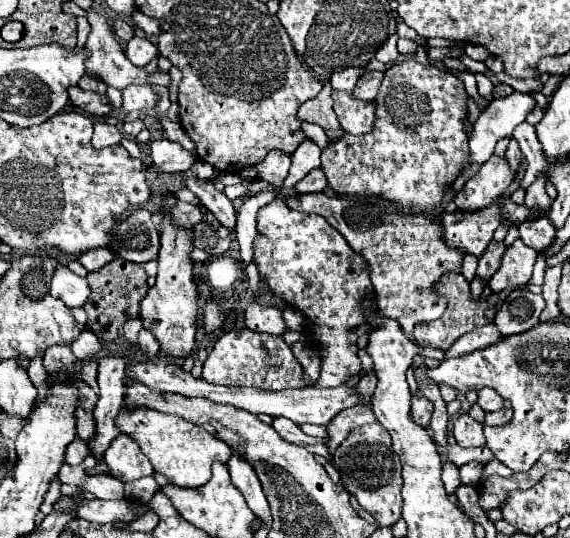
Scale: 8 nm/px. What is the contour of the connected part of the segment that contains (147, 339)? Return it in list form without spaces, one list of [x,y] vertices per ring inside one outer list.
[[[144,327],[140,329],[140,335],[138,335],[138,347],[144,351],[146,359],[152,359],[160,351],[160,345],[156,343],[156,337]]]

